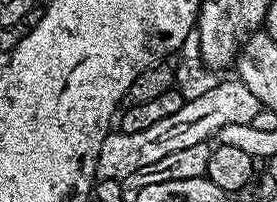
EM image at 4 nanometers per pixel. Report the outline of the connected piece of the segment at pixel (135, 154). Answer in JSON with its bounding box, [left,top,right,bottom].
[96,77,260,179]

